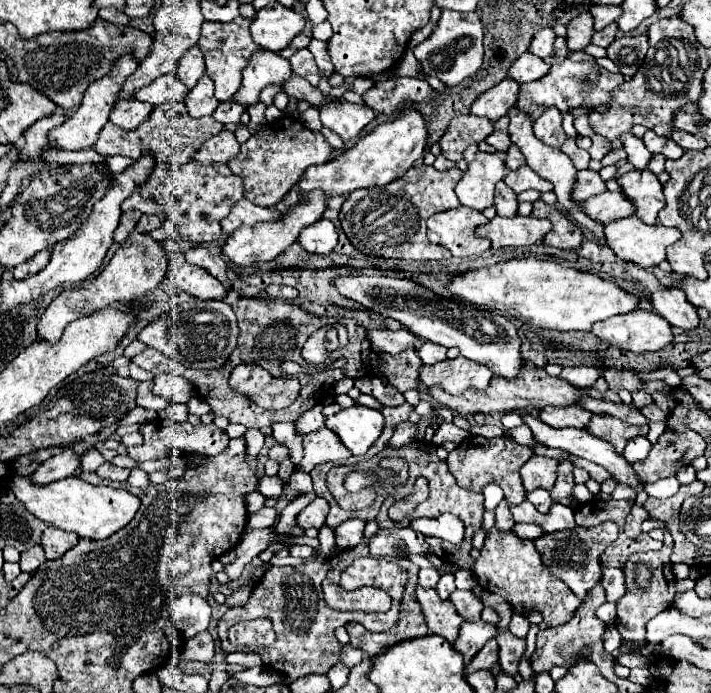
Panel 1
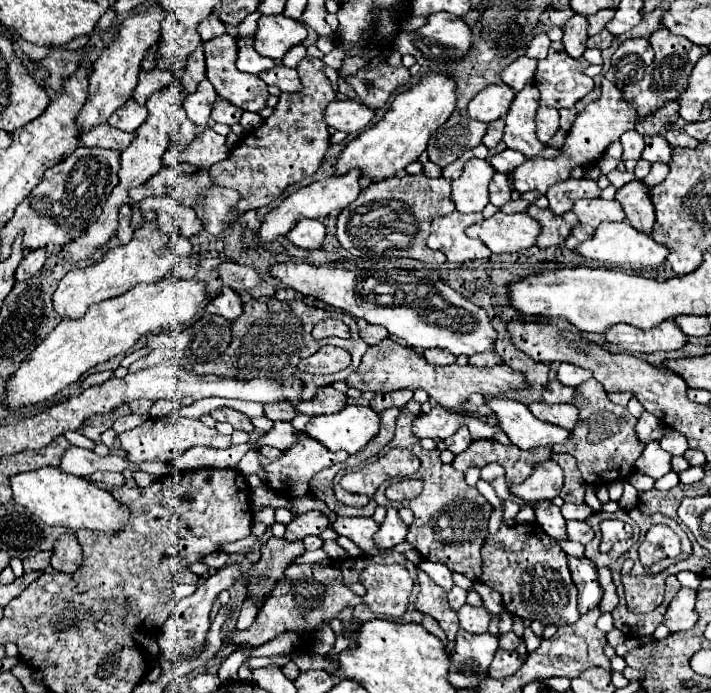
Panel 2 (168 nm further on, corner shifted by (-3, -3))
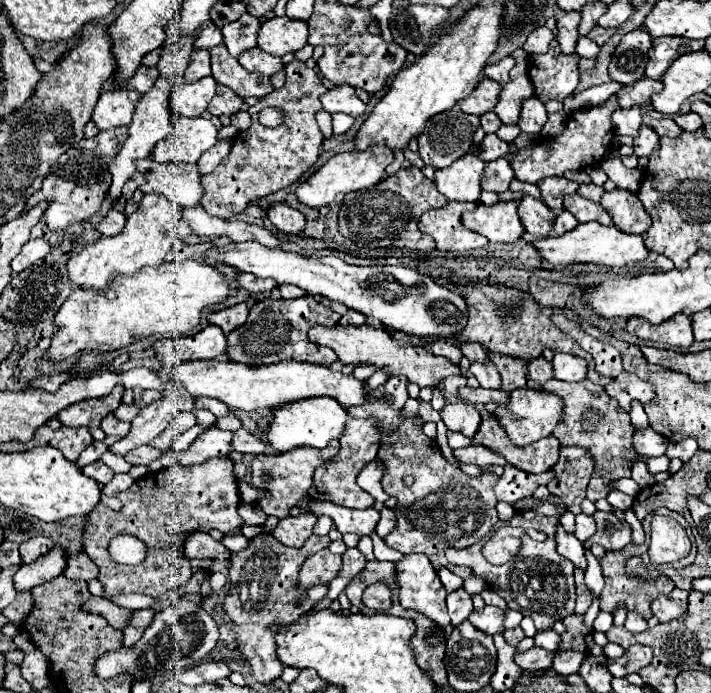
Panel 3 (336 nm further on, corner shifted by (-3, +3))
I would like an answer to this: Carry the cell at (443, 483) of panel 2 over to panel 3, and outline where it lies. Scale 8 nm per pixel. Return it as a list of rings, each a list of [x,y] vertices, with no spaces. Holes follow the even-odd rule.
[[[418,417],[402,419],[392,435],[382,437],[378,459],[382,459],[388,467],[386,475],[382,477],[382,487],[388,495],[398,499],[394,507],[396,529],[384,537],[384,543],[400,553],[424,553],[436,571],[446,567],[454,575],[468,579],[472,571],[468,567],[450,565],[444,557],[444,551],[448,547],[464,549],[466,545],[474,545],[492,531],[492,525],[498,521],[498,501],[494,495],[498,477],[492,473],[470,477],[460,471],[460,467],[448,463],[436,441],[422,433]],[[406,475],[414,477],[412,485],[404,485],[402,479]]]

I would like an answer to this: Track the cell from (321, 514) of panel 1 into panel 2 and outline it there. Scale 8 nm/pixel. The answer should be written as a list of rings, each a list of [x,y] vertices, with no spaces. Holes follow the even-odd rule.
[[[308,511],[308,513],[294,517],[286,525],[284,537],[290,541],[296,541],[296,539],[304,539],[308,535],[320,535],[328,525],[330,525],[330,521],[322,511]]]

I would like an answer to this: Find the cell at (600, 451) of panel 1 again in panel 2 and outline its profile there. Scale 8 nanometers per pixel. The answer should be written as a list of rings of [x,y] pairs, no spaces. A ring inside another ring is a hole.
[[[488,399],[486,405],[496,413],[500,427],[510,437],[510,443],[518,445],[520,449],[532,447],[552,447],[556,443],[566,443],[572,435],[568,429],[544,423],[536,419],[526,405],[514,399]]]

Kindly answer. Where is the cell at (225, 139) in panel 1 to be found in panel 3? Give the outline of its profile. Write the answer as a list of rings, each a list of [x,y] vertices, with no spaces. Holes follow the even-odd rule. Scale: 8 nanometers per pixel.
[[[178,115],[174,119],[174,131],[168,137],[164,137],[160,143],[156,143],[156,149],[150,159],[156,163],[196,163],[200,155],[214,145],[216,145],[216,127],[212,121],[204,117]]]

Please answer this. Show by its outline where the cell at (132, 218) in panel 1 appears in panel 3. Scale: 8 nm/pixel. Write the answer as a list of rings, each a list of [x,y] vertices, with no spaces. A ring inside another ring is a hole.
[[[118,197],[114,201],[114,205],[110,207],[110,211],[106,213],[106,217],[96,225],[96,229],[102,233],[102,235],[118,235],[124,225],[126,225],[126,215],[124,215],[124,205],[126,205],[126,199],[124,197]]]

